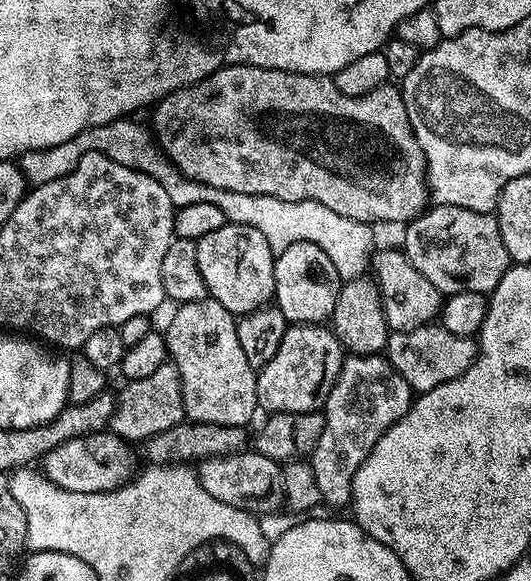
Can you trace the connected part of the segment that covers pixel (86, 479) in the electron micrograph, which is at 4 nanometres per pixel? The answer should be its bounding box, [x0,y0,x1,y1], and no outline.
[44,432,135,492]

